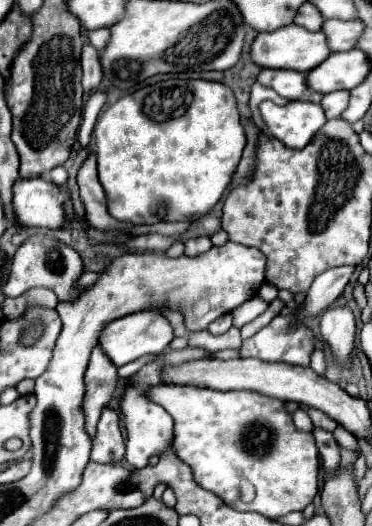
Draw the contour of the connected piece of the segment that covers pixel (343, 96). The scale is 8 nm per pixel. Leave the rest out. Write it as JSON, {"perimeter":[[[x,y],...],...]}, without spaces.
{"perimeter":[[[339,90],[339,92],[325,94],[323,100],[321,100],[321,106],[323,106],[323,110],[325,110],[327,120],[339,118],[341,112],[347,108],[347,104],[349,104],[349,92],[347,92],[347,90]]]}

